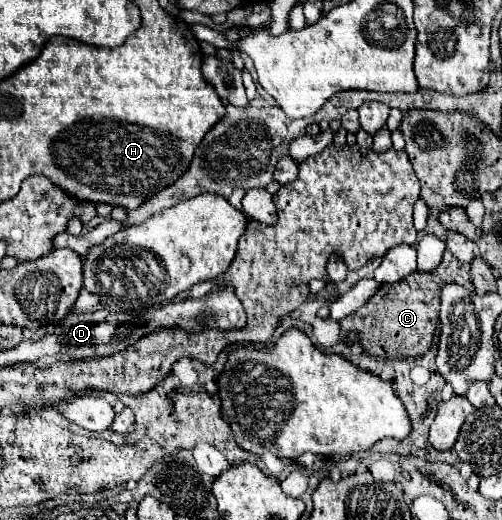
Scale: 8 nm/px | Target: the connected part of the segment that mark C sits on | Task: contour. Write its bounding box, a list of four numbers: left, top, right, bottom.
[340,249,472,357]

